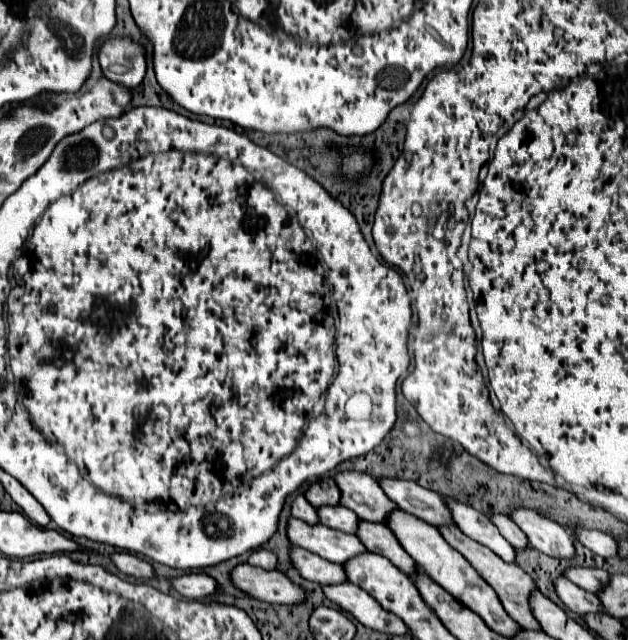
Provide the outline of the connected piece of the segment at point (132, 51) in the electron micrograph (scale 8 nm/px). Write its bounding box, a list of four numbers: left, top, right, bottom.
[99,35,147,89]

